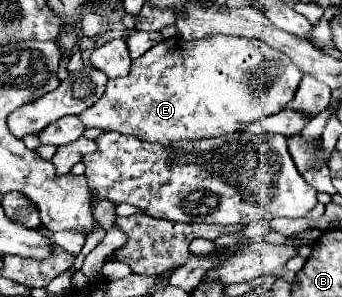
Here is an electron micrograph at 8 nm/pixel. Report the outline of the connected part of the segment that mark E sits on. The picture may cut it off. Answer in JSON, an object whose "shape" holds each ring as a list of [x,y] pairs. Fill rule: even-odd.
{"shape":[[[175,36],[171,40],[163,40],[145,52],[141,58],[133,60],[131,72],[125,78],[109,80],[107,92],[85,112],[77,114],[85,128],[99,130],[115,130],[119,134],[131,134],[145,142],[161,142],[169,144],[175,140],[199,140],[199,138],[215,138],[229,132],[239,132],[247,124],[265,118],[269,114],[277,114],[283,106],[295,96],[295,90],[303,78],[303,72],[281,52],[271,50],[265,42],[257,38],[245,36],[211,36],[207,40],[181,40]],[[263,62],[275,62],[279,66],[279,74],[271,74],[269,78],[261,78],[257,74],[257,66]]]}

